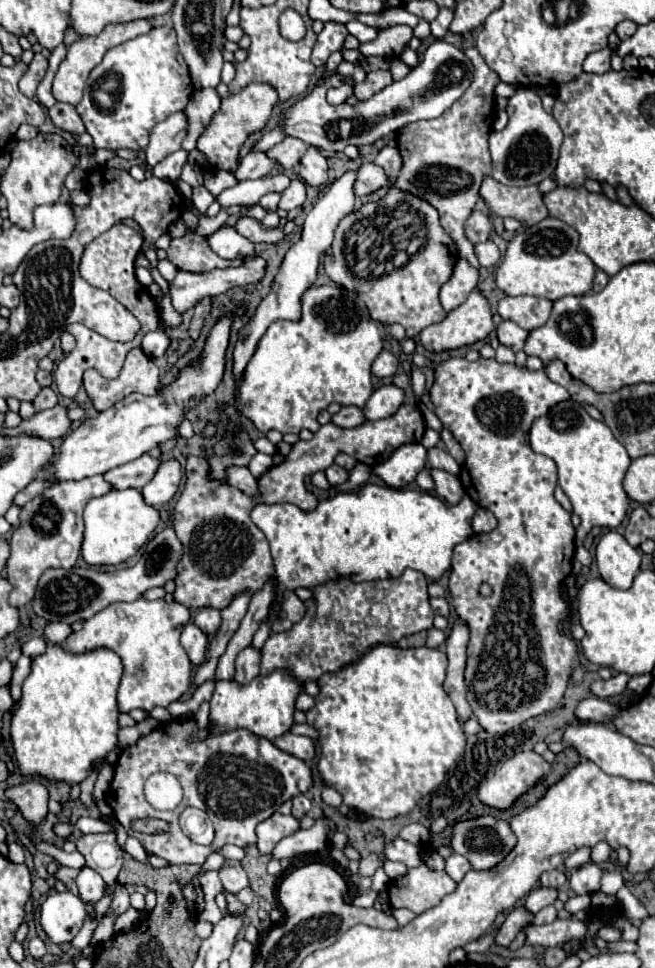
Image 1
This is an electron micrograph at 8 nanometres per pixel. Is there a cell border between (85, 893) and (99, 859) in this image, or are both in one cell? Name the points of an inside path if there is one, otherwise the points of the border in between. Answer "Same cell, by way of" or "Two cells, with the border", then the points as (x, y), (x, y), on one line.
Two cells, with the border (86, 866), (91, 867), (92, 869), (95, 869), (98, 873), (100, 873), (102, 879), (105, 881), (106, 884), (105, 895), (96, 904)

